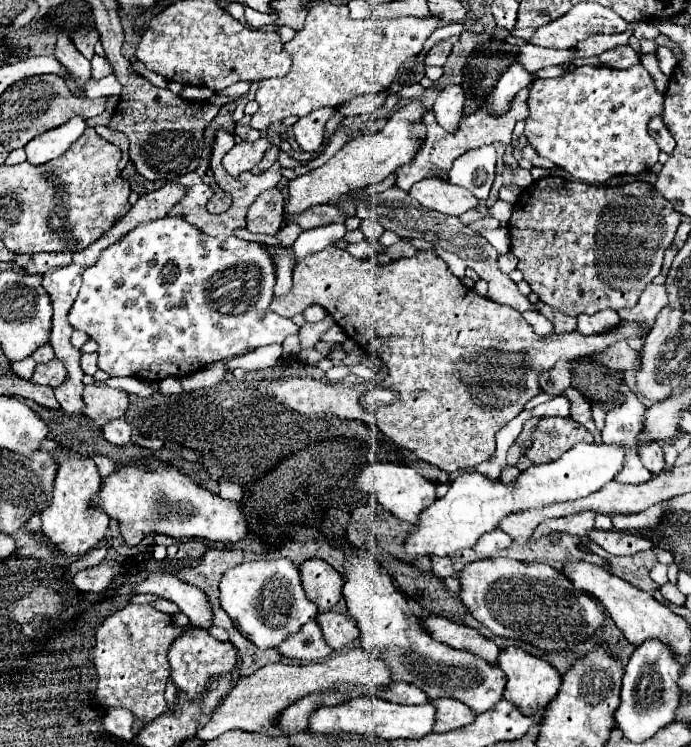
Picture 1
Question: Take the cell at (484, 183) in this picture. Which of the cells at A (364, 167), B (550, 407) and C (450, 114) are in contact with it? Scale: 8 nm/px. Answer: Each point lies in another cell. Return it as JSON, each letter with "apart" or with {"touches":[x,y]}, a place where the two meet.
{"A":"apart","B":"apart","C":"apart"}

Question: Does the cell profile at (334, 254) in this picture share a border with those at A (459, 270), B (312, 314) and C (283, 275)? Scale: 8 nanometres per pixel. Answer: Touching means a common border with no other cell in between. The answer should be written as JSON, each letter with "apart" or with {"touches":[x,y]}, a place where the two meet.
{"A":{"touches":[446,264]},"B":{"touches":[320,305]},"C":{"touches":[291,287]}}

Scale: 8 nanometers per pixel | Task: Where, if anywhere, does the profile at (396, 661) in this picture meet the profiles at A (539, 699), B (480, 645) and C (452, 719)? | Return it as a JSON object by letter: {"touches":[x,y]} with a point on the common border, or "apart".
{"A":{"touches":[505,678]},"B":{"touches":[452,646]},"C":{"touches":[457,700]}}

